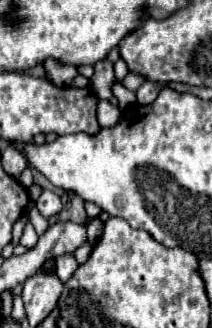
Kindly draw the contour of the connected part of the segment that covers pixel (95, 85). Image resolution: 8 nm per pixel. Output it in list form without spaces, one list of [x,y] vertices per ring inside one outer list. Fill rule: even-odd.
[[[100,61],[94,65],[94,77],[90,79],[90,89],[96,93],[98,99],[110,99],[112,97],[112,85],[116,83],[114,77],[114,63]]]

